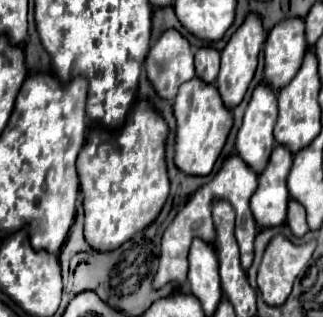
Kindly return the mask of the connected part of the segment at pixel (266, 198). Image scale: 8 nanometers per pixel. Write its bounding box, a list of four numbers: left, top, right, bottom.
[251,145,293,227]

